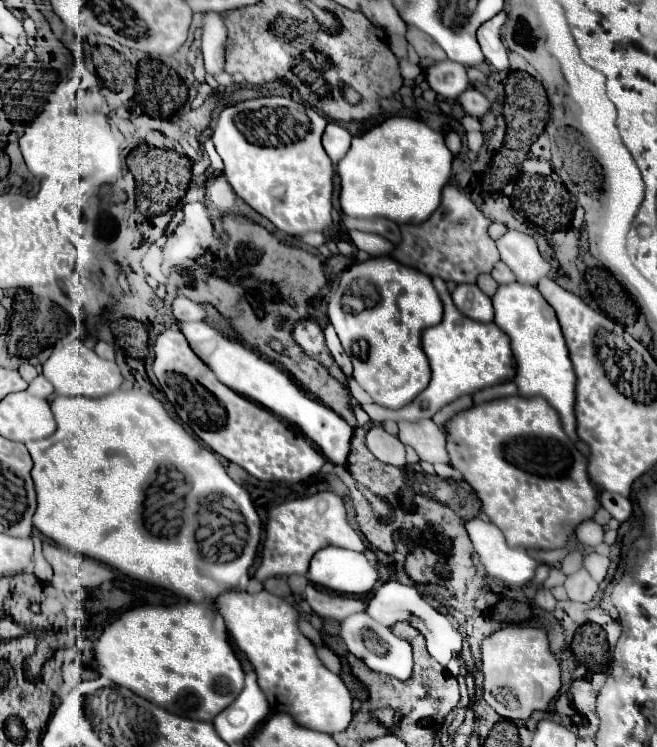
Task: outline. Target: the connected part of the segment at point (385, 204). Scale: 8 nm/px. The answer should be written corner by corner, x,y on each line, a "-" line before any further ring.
387,118
379,126
371,128
363,136
355,136
349,152
337,162
337,174
341,178
341,210
351,218
389,218
411,224
425,222
441,202
441,188
449,182
453,154
445,148
443,134
431,130
427,124
413,118

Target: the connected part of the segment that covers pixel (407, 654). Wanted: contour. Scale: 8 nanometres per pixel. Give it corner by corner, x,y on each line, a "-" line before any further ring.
351,614
341,622
341,638
347,644
347,650
365,662
367,668
389,674
397,680
407,680
411,676
413,658
411,658
411,644
399,636
395,636
387,626
373,620
369,614

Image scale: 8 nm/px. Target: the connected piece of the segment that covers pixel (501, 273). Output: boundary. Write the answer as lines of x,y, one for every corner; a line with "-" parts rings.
497,262
497,264
495,264
495,268
491,270
491,276
497,280
497,284
509,284
509,282
515,282
513,272
511,272
503,262

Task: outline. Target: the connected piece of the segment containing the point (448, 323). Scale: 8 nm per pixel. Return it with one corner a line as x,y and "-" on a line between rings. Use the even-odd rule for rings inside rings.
433,278
433,284
435,284
435,288
443,300
443,308
445,308
443,320
437,326
431,326
423,332
423,350
429,358
433,378
431,378
429,386
409,406
405,406
401,410
387,410
377,404
361,406
375,424
381,424
383,420
417,422
423,418
433,418
433,414
441,406
457,400
463,394
475,394
487,386
515,378
515,360
511,354
509,336
501,328
497,328
495,322
483,324
483,322
475,322
475,320
467,318
465,314
461,314
455,308
445,282

